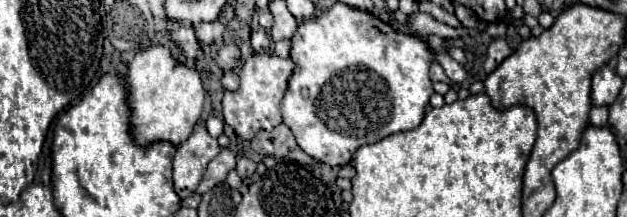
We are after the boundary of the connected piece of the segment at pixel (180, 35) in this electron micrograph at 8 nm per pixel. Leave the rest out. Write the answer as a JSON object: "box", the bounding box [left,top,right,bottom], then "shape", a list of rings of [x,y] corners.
{"box":[170,28,202,62],"shape":[[[192,28],[174,30],[174,32],[170,32],[170,38],[172,38],[174,42],[178,42],[178,46],[184,50],[188,62],[202,58],[202,48],[200,48],[200,42],[198,42],[196,32],[194,32]]]}

